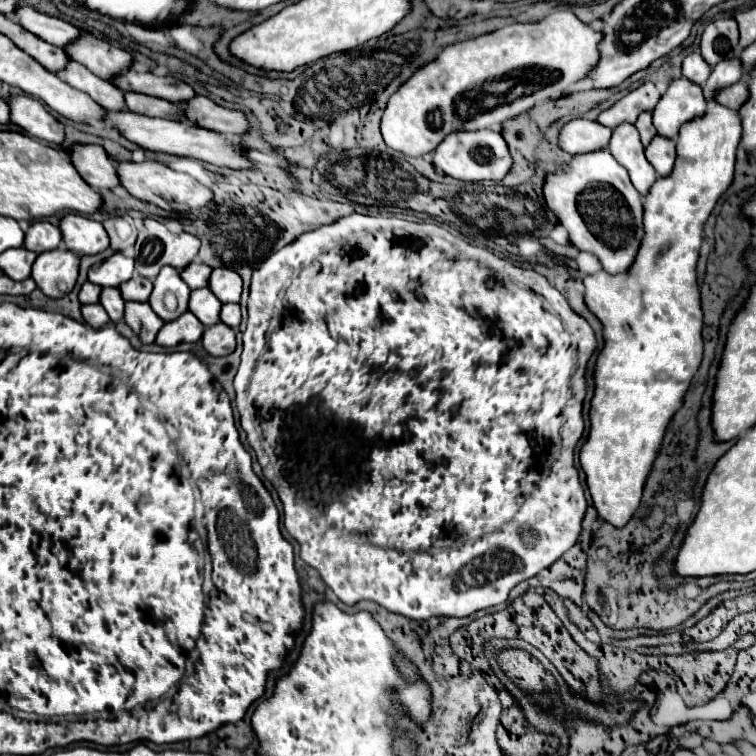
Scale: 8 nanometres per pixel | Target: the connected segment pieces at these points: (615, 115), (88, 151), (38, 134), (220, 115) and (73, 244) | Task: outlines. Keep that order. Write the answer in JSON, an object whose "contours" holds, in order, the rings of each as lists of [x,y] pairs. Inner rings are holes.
{"contours":[[[[644,82],[642,86],[638,86],[636,90],[626,94],[622,100],[618,100],[614,106],[604,110],[596,118],[596,122],[600,122],[602,126],[608,126],[608,128],[616,128],[622,122],[634,124],[638,114],[646,112],[646,110],[654,110],[658,100],[660,100],[660,92],[656,90],[656,86],[652,82]]],[[[74,144],[70,148],[70,160],[78,174],[92,188],[114,188],[116,186],[116,164],[108,158],[102,146]]],[[[10,96],[8,100],[10,106],[10,122],[26,130],[30,136],[52,142],[52,144],[62,144],[64,140],[64,126],[48,112],[44,106],[30,96]]],[[[194,96],[182,106],[184,118],[198,124],[200,128],[214,130],[226,136],[242,136],[248,130],[246,116],[238,110],[228,110],[214,104],[206,96]]],[[[66,214],[60,224],[62,240],[68,250],[76,252],[78,256],[84,254],[98,254],[110,246],[108,234],[104,226],[96,220],[84,218],[80,214]]]]}

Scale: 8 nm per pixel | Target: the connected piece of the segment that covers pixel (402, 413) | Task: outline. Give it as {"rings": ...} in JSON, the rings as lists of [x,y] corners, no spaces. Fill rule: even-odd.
{"rings":[[[352,214],[352,216],[346,216],[346,218],[340,218],[340,220],[336,220],[336,222],[334,222],[334,224],[330,224],[330,226],[320,226],[320,228],[316,228],[316,230],[312,230],[312,232],[306,232],[306,234],[302,234],[302,236],[298,236],[298,238],[296,238],[296,240],[294,240],[294,242],[292,242],[292,244],[288,244],[288,246],[284,246],[284,248],[282,248],[282,250],[278,250],[278,252],[276,252],[276,254],[272,254],[272,256],[270,256],[270,258],[268,258],[268,260],[266,260],[266,262],[264,262],[264,264],[262,264],[262,266],[260,266],[260,268],[258,268],[258,270],[254,270],[254,274],[252,274],[252,284],[250,284],[250,298],[248,298],[248,328],[246,328],[246,332],[244,332],[244,352],[242,352],[242,364],[240,364],[240,370],[238,370],[238,374],[236,374],[236,378],[234,378],[234,390],[236,390],[236,402],[238,402],[238,412],[240,412],[240,418],[242,418],[242,422],[240,422],[240,424],[242,424],[242,428],[244,428],[244,432],[246,432],[246,436],[248,436],[248,444],[250,444],[250,446],[252,446],[252,450],[254,450],[254,452],[256,452],[256,458],[258,458],[258,462],[260,462],[260,466],[262,466],[262,470],[264,470],[264,476],[266,476],[266,478],[268,478],[268,480],[272,480],[272,484],[274,484],[274,486],[276,486],[276,490],[278,490],[278,496],[280,496],[280,500],[282,500],[282,506],[284,506],[284,526],[286,526],[286,530],[288,530],[288,534],[290,534],[290,536],[292,536],[292,538],[294,538],[294,540],[298,540],[298,544],[300,544],[300,558],[302,558],[302,560],[304,560],[304,562],[306,562],[306,564],[308,564],[308,566],[312,566],[312,568],[316,568],[316,570],[318,570],[318,572],[320,572],[320,576],[322,576],[322,580],[324,580],[324,582],[326,582],[326,584],[328,584],[328,586],[330,586],[330,588],[332,588],[332,590],[334,590],[334,594],[336,594],[336,596],[338,596],[338,598],[340,598],[340,600],[342,600],[342,602],[344,602],[344,604],[348,604],[348,606],[352,606],[352,604],[356,604],[356,602],[360,602],[360,600],[372,600],[372,602],[376,602],[376,604],[380,604],[380,606],[382,606],[382,608],[386,608],[386,610],[388,610],[388,612],[396,612],[396,614],[402,614],[402,616],[406,616],[406,618],[412,618],[412,620],[428,620],[428,618],[432,618],[432,616],[458,616],[458,618],[464,618],[464,616],[470,616],[470,614],[474,614],[474,612],[478,612],[478,610],[484,610],[484,608],[490,608],[490,606],[496,606],[496,604],[502,604],[502,602],[506,602],[506,598],[508,598],[508,592],[510,592],[510,590],[512,590],[512,588],[514,588],[514,586],[516,586],[516,584],[518,584],[518,582],[522,582],[522,580],[528,580],[528,578],[532,578],[532,576],[536,576],[536,574],[538,574],[538,572],[540,572],[540,570],[544,570],[544,568],[548,568],[548,566],[550,566],[550,564],[552,564],[552,562],[556,562],[556,558],[560,558],[560,554],[564,554],[564,552],[566,552],[566,550],[570,550],[570,548],[572,548],[572,546],[574,546],[574,544],[576,544],[576,538],[578,538],[578,534],[580,534],[580,522],[582,522],[582,518],[584,518],[584,512],[586,512],[586,496],[584,496],[584,490],[582,490],[582,484],[580,484],[580,478],[578,478],[578,472],[576,472],[576,468],[574,468],[574,448],[576,448],[576,444],[578,444],[578,440],[580,440],[580,436],[582,436],[582,432],[584,432],[584,420],[582,420],[582,400],[584,400],[584,396],[586,396],[586,378],[584,378],[584,368],[586,368],[586,364],[588,364],[588,360],[590,360],[590,356],[592,356],[592,352],[594,352],[594,350],[596,350],[596,336],[594,336],[594,332],[592,332],[592,328],[590,328],[590,326],[588,326],[588,322],[586,322],[586,320],[584,320],[584,318],[580,318],[580,316],[578,316],[578,314],[576,314],[576,312],[574,312],[574,310],[572,310],[572,308],[570,308],[570,304],[568,304],[568,302],[566,302],[566,300],[564,300],[564,296],[562,296],[562,294],[560,294],[560,292],[558,292],[558,290],[556,290],[556,288],[554,288],[554,286],[550,286],[550,284],[548,284],[548,282],[546,282],[546,278],[544,278],[544,276],[540,276],[540,274],[536,274],[536,272],[534,272],[534,270],[532,270],[532,269],[524,269],[524,268],[522,268],[522,267],[519,267],[519,266],[516,266],[516,265],[514,265],[514,264],[513,264],[513,263],[512,263],[512,261],[510,261],[510,260],[509,260],[509,259],[506,259],[506,258],[500,258],[500,257],[499,257],[499,256],[497,256],[497,255],[496,255],[496,254],[494,254],[494,253],[493,253],[493,252],[492,252],[492,251],[490,251],[490,250],[488,250],[488,249],[486,249],[486,248],[481,248],[481,247],[477,247],[477,246],[474,246],[474,245],[472,245],[472,244],[468,244],[468,242],[464,242],[464,240],[462,240],[462,238],[458,238],[458,236],[452,236],[452,233],[450,233],[450,232],[449,232],[449,231],[448,231],[448,229],[447,229],[447,227],[446,227],[446,228],[445,228],[445,227],[442,227],[442,225],[441,225],[441,224],[439,224],[439,223],[437,223],[437,222],[429,222],[429,223],[426,223],[426,221],[425,221],[425,222],[420,222],[420,223],[418,223],[418,222],[417,222],[417,223],[416,223],[416,222],[406,222],[406,220],[400,220],[400,218],[384,218],[384,216],[362,216],[362,214]],[[432,272],[436,272],[436,276],[434,276],[434,280],[432,280],[432,278],[430,278],[430,274],[432,274]],[[418,292],[422,292],[422,294],[424,294],[424,296],[426,296],[426,304],[424,304],[424,302],[418,302],[418,298],[416,298],[416,294],[418,294]],[[406,296],[414,296],[414,298],[416,298],[416,300],[414,300],[414,302],[408,302],[408,298],[406,298]],[[542,458],[548,458],[548,470],[546,470],[546,474],[536,474],[536,472],[538,472],[538,470],[540,470],[540,466],[542,466],[542,464],[540,464],[540,460],[542,460]]]}

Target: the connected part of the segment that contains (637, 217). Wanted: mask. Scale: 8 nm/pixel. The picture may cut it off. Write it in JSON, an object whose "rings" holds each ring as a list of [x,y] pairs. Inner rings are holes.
{"rings":[[[608,150],[572,156],[564,172],[546,174],[544,200],[558,224],[568,230],[568,240],[574,248],[598,256],[600,264],[610,274],[628,270],[644,236],[642,196],[632,186],[628,172]]]}

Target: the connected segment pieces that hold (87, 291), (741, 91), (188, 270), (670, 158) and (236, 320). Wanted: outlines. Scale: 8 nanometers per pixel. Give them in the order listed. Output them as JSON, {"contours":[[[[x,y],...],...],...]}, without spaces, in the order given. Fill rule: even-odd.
{"contours":[[[[84,282],[84,286],[82,286],[82,290],[80,290],[80,294],[78,294],[78,300],[82,302],[82,304],[96,304],[98,302],[98,298],[100,298],[100,286],[96,286],[96,284],[92,284],[92,282]]],[[[736,82],[732,86],[726,86],[726,88],[720,88],[716,94],[714,94],[714,100],[730,110],[738,110],[748,98],[748,88],[744,82]]],[[[190,262],[190,264],[184,268],[184,272],[182,272],[180,276],[182,276],[182,280],[190,286],[190,290],[196,290],[196,288],[208,286],[210,272],[212,272],[210,266],[200,264],[200,262]]],[[[654,136],[646,148],[646,158],[660,176],[666,176],[676,162],[676,142],[664,136]]],[[[224,304],[222,312],[220,312],[220,320],[226,326],[236,330],[240,326],[240,304]]]]}

